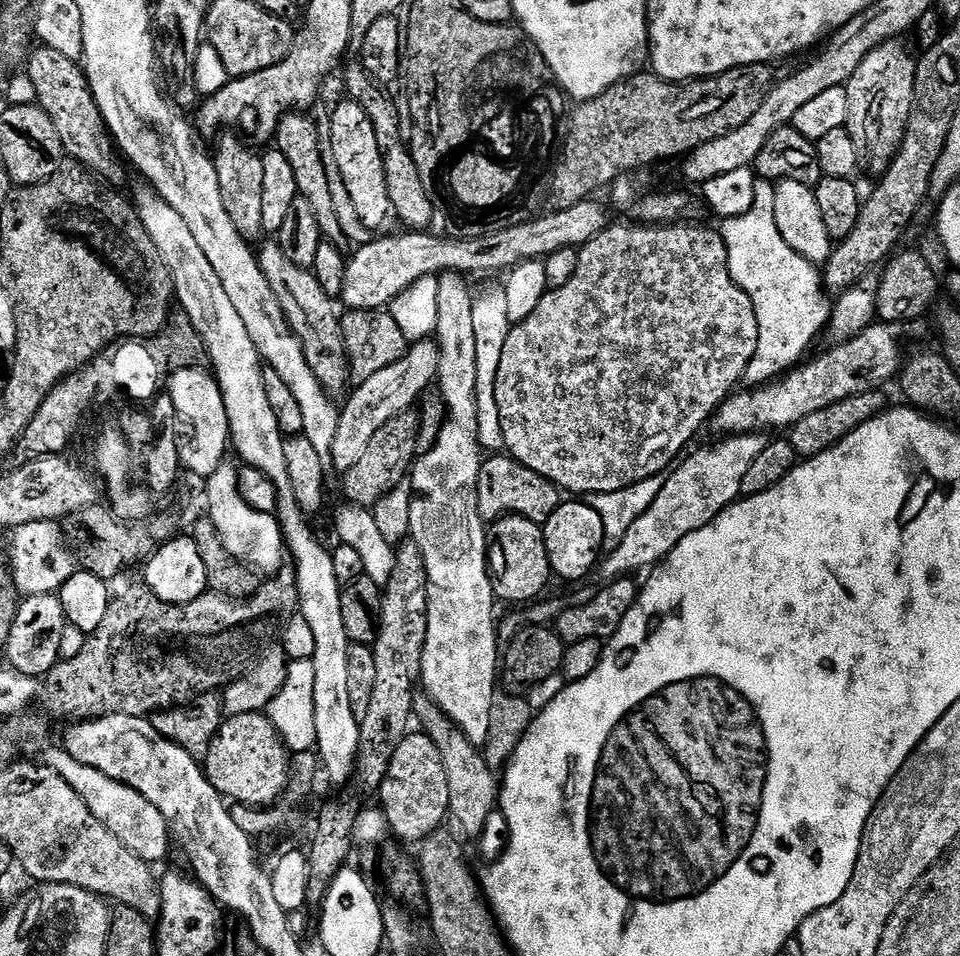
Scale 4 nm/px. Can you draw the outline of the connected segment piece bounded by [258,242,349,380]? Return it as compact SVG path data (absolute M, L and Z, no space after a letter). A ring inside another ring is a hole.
M272 242L259 249L258 259L262 274L266 274L266 282L270 282L270 290L274 290L292 333L300 339L310 370L316 368L315 372L320 372L324 380L328 380L328 376L340 376L340 368L349 368L348 348L344 344L344 331L340 325L341 305L322 288L315 272L295 264L279 243Z

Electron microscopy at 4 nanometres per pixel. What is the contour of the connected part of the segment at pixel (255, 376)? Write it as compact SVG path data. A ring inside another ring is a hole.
M145 189L139 192L138 202L136 201L140 221L146 226L151 241L164 256L172 272L174 296L179 307L180 304L184 307L183 315L196 327L204 340L207 359L210 364L212 360L211 367L226 402L228 430L234 452L245 460L243 463L247 467L262 470L262 474L269 476L276 483L276 493L280 495L278 519L296 573L296 588L300 592L298 612L306 618L306 622L310 622L316 642L316 652L311 659L314 664L314 719L317 726L315 747L323 771L331 783L338 786L348 779L352 780L357 771L360 720L354 714L350 702L350 641L346 634L346 622L342 620L342 585L338 574L334 574L332 552L316 541L316 536L308 525L311 524L309 517L305 516L296 501L290 474L286 470L286 437L280 430L276 411L270 406L268 384L264 380L266 368L250 330L246 330L246 322L234 308L234 302L230 302L230 297L222 286L222 278L218 278L214 266L210 266L206 254L202 254L202 246L198 246L186 220L154 189Z

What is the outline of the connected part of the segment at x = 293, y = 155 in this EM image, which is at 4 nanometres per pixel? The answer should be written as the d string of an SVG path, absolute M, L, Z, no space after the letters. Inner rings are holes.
M296 110L285 113L276 129L274 148L275 151L282 153L293 167L297 193L304 196L316 212L323 239L340 246L345 243L344 231L338 222L338 214L334 214L334 198L330 194L330 178L324 165L326 152L325 149L324 152L320 149L322 132L321 129L319 132L317 124L307 116L307 113Z

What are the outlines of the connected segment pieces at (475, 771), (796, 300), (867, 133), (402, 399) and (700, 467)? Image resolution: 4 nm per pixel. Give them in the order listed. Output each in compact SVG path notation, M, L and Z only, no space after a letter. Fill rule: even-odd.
M427 695L415 697L414 720L417 725L438 746L443 765L446 766L446 778L449 783L449 815L470 836L480 835L499 803L498 782L495 773L484 760L477 745L469 742L452 720ZM420 723L420 724L418 724Z
M756 180L756 189L752 192L752 197L754 198L754 206L746 214L741 216L730 216L723 221L724 228L722 227L722 235L724 238L724 245L728 251L728 269L730 274L734 278L734 282L738 287L743 290L746 295L750 298L750 302L754 302L754 308L758 314L758 350L754 350L754 358L750 358L750 366L746 366L744 371L743 383L748 386L763 386L787 373L789 370L797 367L801 363L804 351L808 348L808 343L819 334L820 330L824 329L829 325L830 322L830 304L824 301L824 296L826 297L826 289L822 283L822 272L817 265L812 264L811 261L807 260L798 250L794 250L786 242L786 238L782 236L778 230L778 222L774 218L774 194L776 189L774 187L773 181L771 180Z
M900 38L887 40L882 46L878 46L870 54L866 54L862 66L858 66L858 70L849 78L846 85L848 101L852 103L846 125L848 133L862 153L863 159L865 161L868 159L869 166L877 168L877 170L891 164L896 157L900 143L904 141L904 132L907 129L907 122L911 118L916 95L915 78L918 60L915 55L912 57L908 53L908 48L903 44L904 42Z
M431 339L417 340L409 347L408 353L394 366L386 366L386 370L378 370L374 378L359 381L352 397L340 408L340 425L338 434L334 434L331 463L336 464L340 474L346 474L366 454L366 446L396 416L409 411L424 395L424 391L433 387L438 358L440 357L439 343Z
M732 434L720 438L717 444L709 448L698 449L693 456L685 455L679 461L680 468L673 467L667 473L667 480L653 504L632 523L625 536L613 547L616 549L609 554L608 561L606 556L603 564L608 578L624 578L636 574L632 572L659 565L672 553L674 546L686 538L686 534L706 526L718 513L741 499L742 478L746 470L750 470L754 458L762 454L766 443L765 437L762 437L760 434Z

